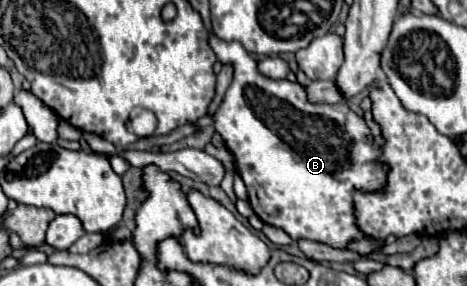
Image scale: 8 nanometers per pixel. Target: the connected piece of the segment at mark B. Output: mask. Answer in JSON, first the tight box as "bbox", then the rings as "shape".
{"bbox":[208,34,388,248],"shape":[[[212,34],[212,36],[208,38],[208,44],[210,44],[210,48],[214,50],[214,54],[218,56],[218,60],[220,60],[222,64],[232,64],[232,66],[234,66],[234,80],[232,80],[226,96],[224,96],[222,106],[220,106],[220,108],[216,110],[216,114],[214,114],[214,120],[216,120],[214,128],[216,128],[216,132],[224,138],[228,150],[230,150],[230,152],[234,154],[234,158],[236,158],[238,172],[242,174],[244,184],[246,184],[246,188],[248,188],[248,202],[250,202],[252,210],[258,214],[258,218],[260,218],[262,222],[266,222],[266,224],[272,224],[272,226],[282,228],[282,230],[288,232],[294,240],[300,240],[300,238],[318,240],[318,242],[324,242],[324,244],[328,244],[328,246],[332,246],[332,248],[346,248],[346,244],[348,244],[350,240],[362,240],[364,234],[358,230],[356,220],[354,220],[354,206],[352,206],[352,194],[350,194],[350,190],[354,190],[354,188],[358,188],[358,190],[378,190],[378,188],[382,188],[382,186],[386,184],[386,170],[388,170],[384,164],[378,164],[378,162],[376,162],[376,158],[380,156],[382,150],[380,150],[380,146],[376,146],[376,144],[372,142],[372,136],[370,136],[370,130],[368,130],[364,118],[358,116],[358,114],[354,114],[354,112],[346,106],[346,102],[342,102],[342,104],[332,104],[332,106],[330,106],[330,104],[312,104],[312,102],[308,102],[306,90],[304,90],[298,82],[290,82],[290,80],[270,80],[270,78],[262,76],[262,74],[258,72],[258,68],[256,68],[256,60],[244,50],[244,46],[242,46],[240,42],[226,42],[226,40],[220,40],[220,38],[216,38],[216,36]]]}

